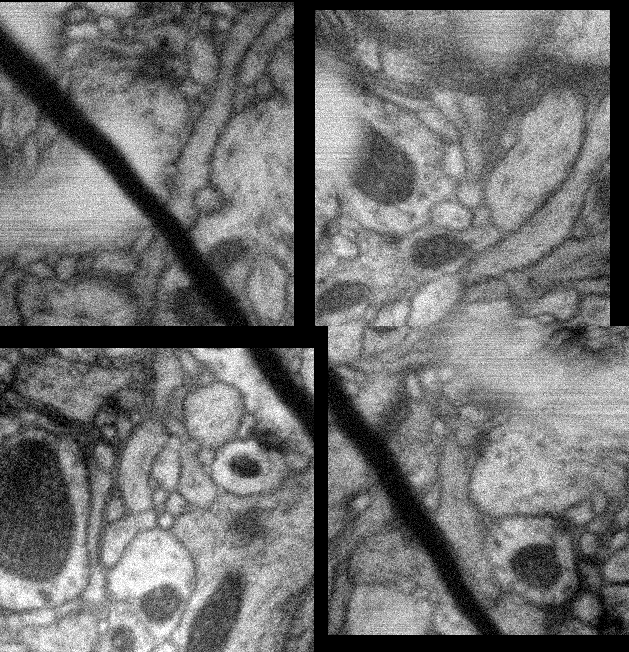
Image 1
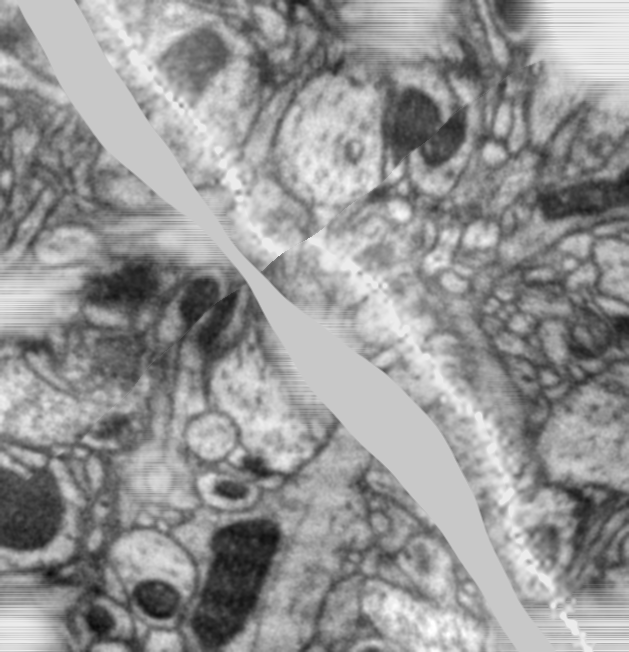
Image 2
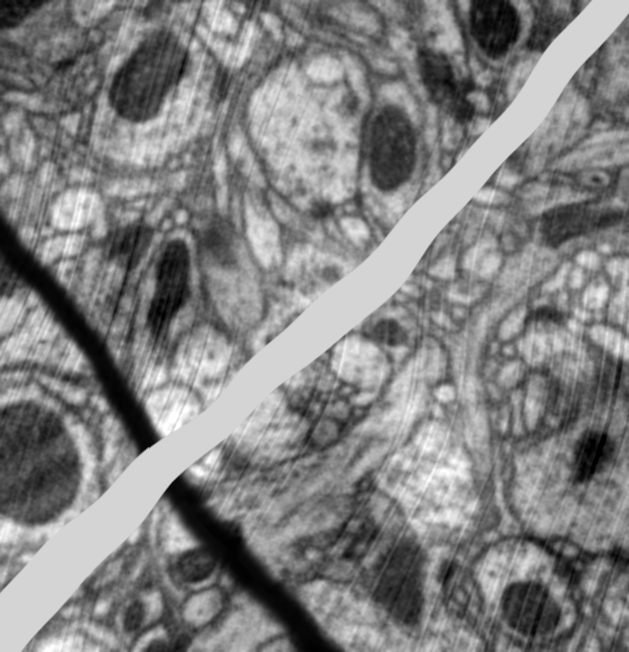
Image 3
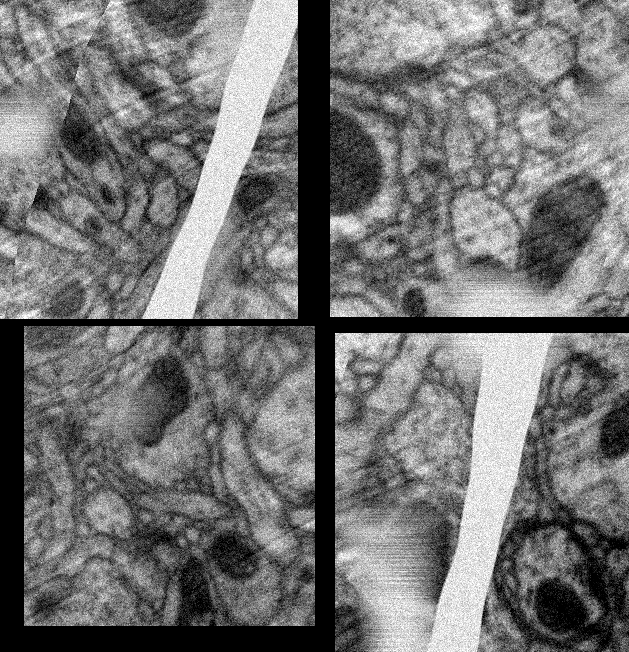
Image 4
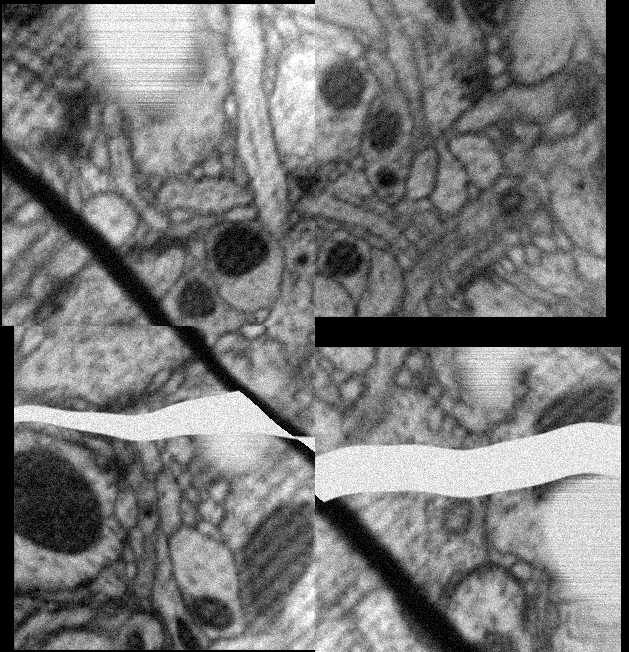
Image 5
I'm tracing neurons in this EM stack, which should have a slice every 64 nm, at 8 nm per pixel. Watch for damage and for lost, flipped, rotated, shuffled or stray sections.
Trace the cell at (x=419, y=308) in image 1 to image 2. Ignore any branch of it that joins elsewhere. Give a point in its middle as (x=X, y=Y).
(x=480, y=234)

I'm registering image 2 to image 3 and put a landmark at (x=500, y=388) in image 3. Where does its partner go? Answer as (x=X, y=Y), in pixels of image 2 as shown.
(x=511, y=339)

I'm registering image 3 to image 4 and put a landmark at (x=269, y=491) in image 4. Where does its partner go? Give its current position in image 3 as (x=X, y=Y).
(x=263, y=168)

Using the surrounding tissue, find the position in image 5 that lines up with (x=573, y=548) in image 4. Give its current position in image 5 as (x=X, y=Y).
(x=512, y=587)

